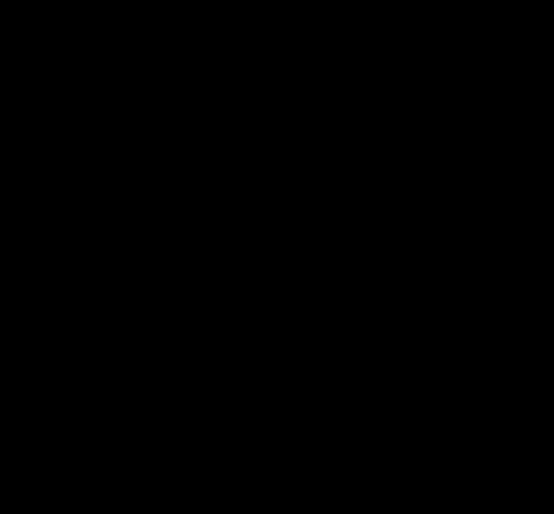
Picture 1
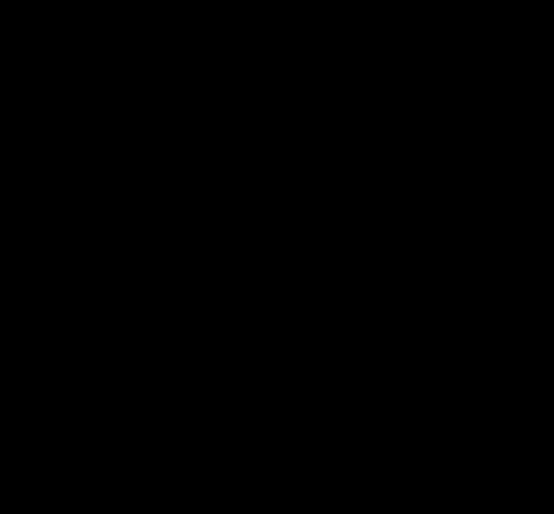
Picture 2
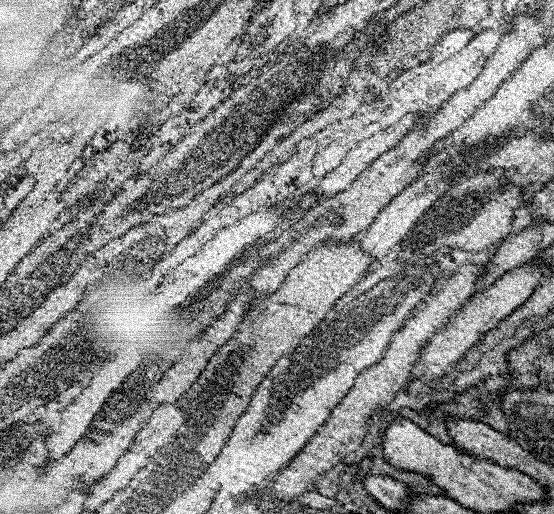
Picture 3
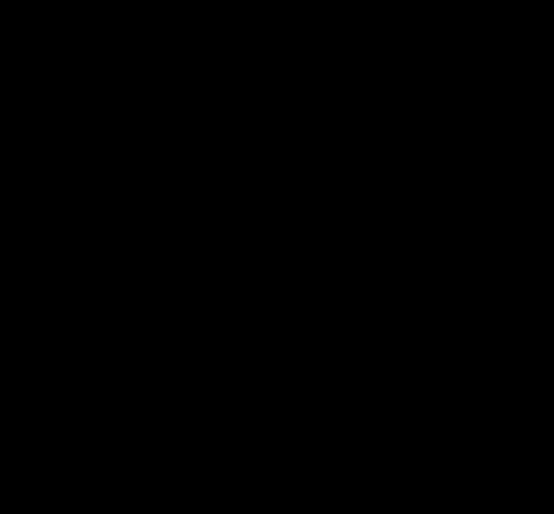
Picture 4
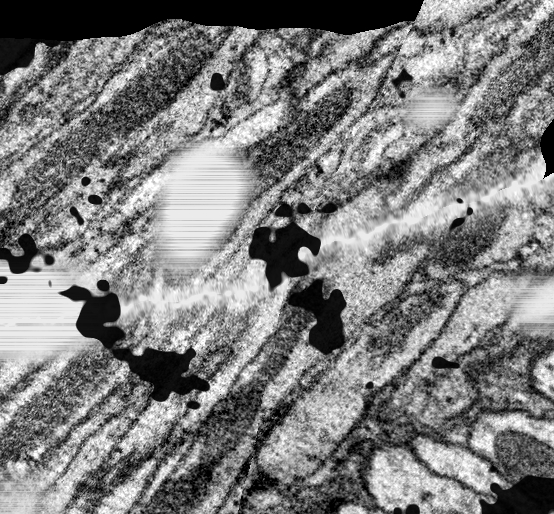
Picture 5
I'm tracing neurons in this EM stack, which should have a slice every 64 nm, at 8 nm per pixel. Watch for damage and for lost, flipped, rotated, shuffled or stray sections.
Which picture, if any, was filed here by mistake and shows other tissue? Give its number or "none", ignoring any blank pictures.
none

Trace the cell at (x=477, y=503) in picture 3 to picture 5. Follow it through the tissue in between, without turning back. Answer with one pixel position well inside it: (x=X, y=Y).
(x=399, y=484)

